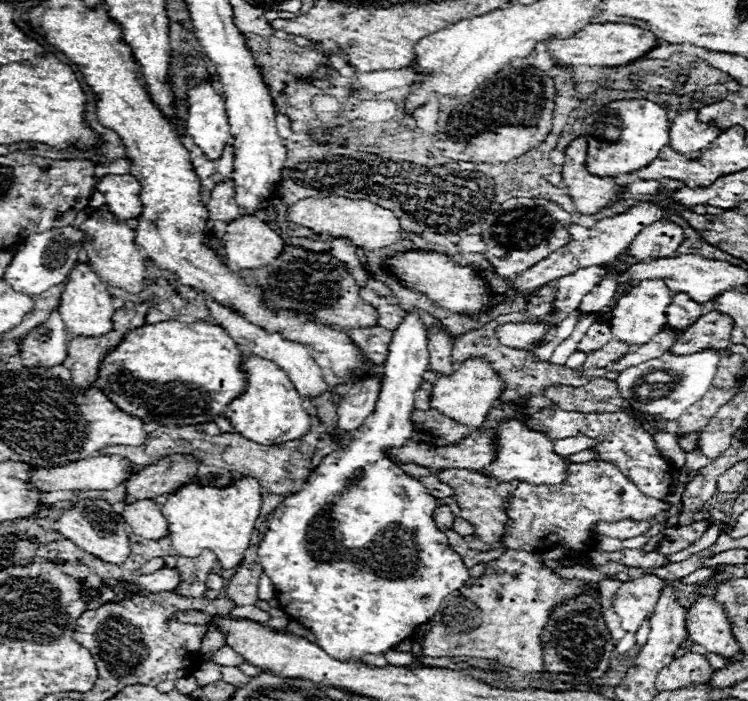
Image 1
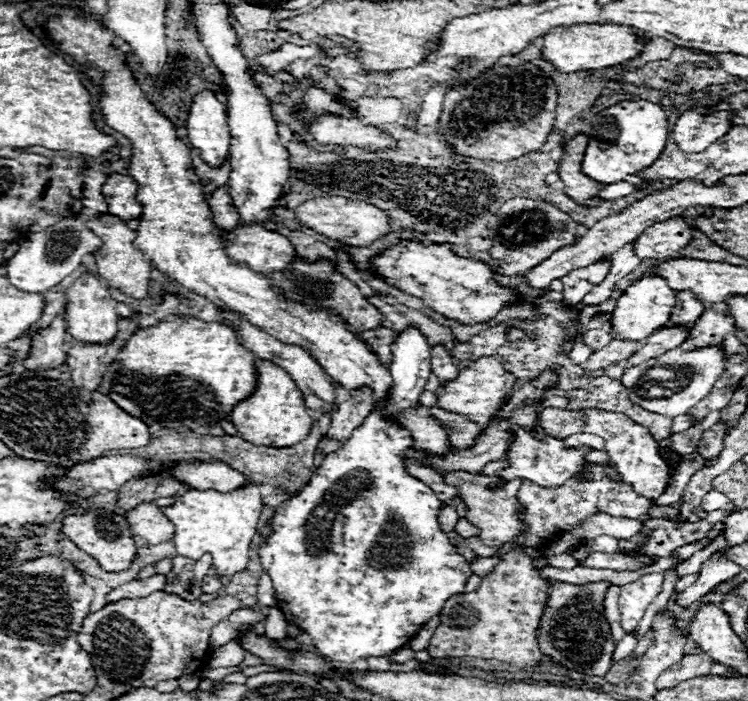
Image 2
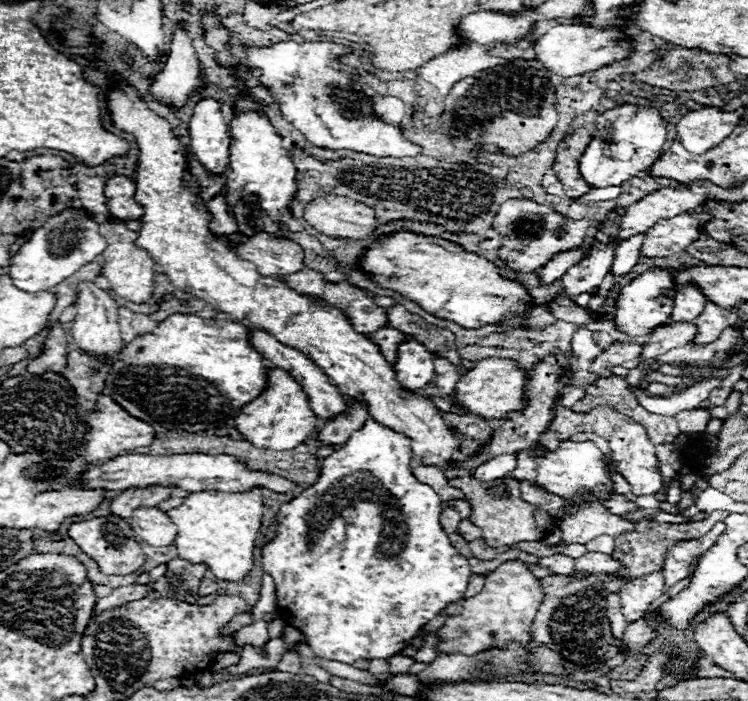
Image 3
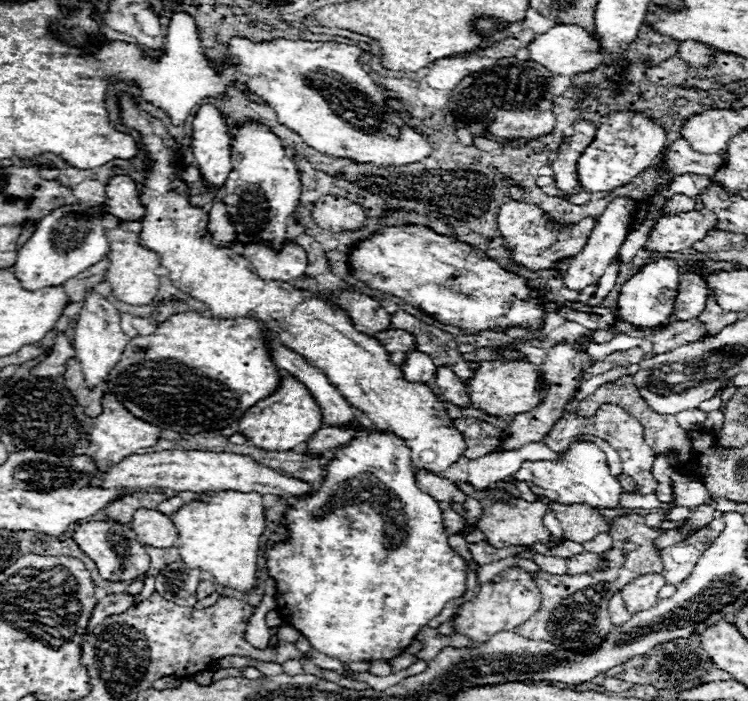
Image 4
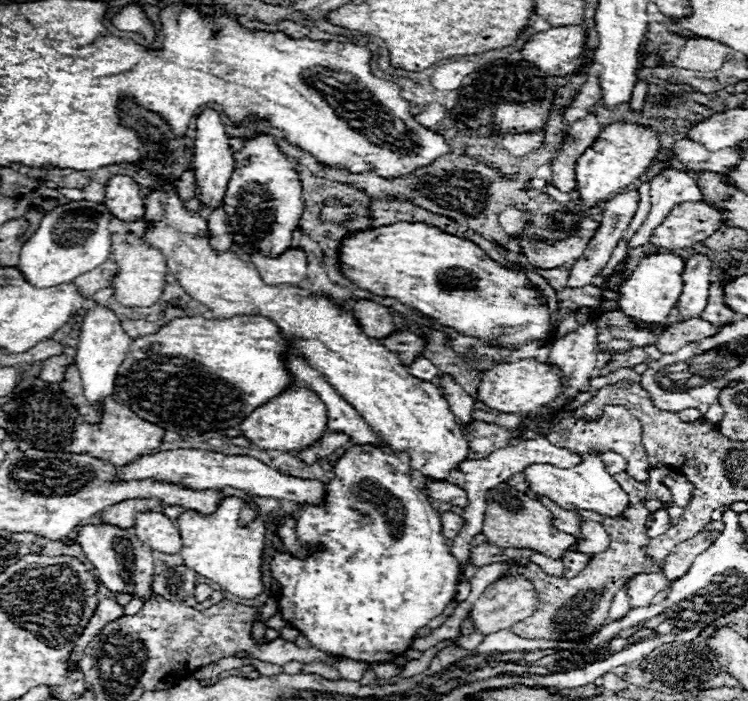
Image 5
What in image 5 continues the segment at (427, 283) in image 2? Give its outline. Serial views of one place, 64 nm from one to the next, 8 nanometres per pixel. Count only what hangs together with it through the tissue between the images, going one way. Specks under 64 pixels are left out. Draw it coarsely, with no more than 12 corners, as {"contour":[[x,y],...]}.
{"contour":[[396,222],[348,236],[346,278],[502,346],[552,314],[474,242]]}

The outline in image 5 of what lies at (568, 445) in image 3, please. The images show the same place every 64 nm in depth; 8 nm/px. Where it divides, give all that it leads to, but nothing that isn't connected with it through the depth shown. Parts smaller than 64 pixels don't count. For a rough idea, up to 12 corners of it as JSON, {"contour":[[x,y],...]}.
{"contour":[[602,454],[576,468],[530,464],[530,490],[562,508],[622,516],[628,494]]}

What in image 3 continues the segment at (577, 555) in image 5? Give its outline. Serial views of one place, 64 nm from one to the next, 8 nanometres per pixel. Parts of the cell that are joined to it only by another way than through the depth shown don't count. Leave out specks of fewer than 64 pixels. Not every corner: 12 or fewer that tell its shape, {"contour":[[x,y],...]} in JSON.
{"contour":[[588,552],[574,562],[574,570],[618,572],[620,562],[610,554]]}

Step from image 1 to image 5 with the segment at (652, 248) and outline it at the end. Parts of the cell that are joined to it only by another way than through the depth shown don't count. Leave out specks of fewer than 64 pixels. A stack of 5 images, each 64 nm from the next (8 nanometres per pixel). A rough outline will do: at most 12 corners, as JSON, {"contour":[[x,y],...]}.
{"contour":[[684,202],[650,238],[658,250],[690,248],[722,226],[710,204]]}

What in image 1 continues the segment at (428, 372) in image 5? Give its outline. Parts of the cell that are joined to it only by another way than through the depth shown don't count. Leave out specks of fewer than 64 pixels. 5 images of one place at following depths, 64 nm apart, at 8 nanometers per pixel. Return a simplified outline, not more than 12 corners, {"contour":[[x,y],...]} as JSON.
{"contour":[[422,310],[376,408],[272,512],[282,610],[332,658],[382,654],[468,580],[410,440]]}

